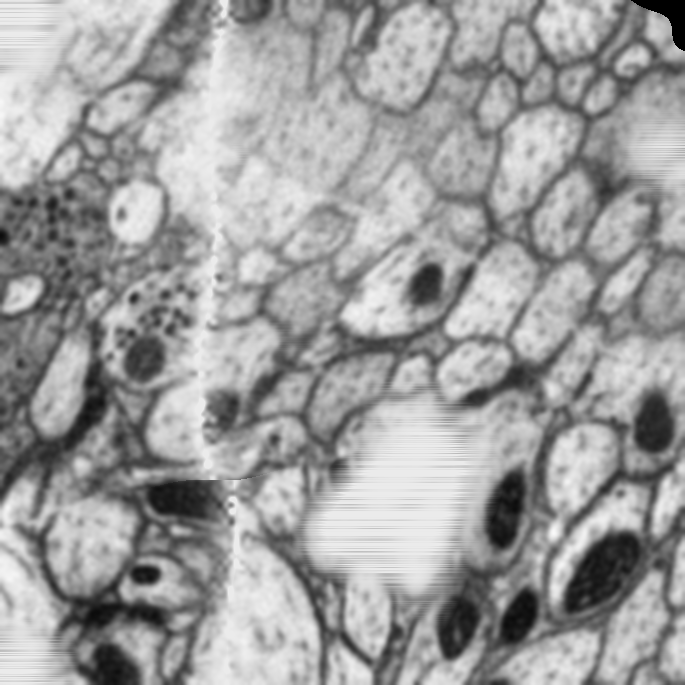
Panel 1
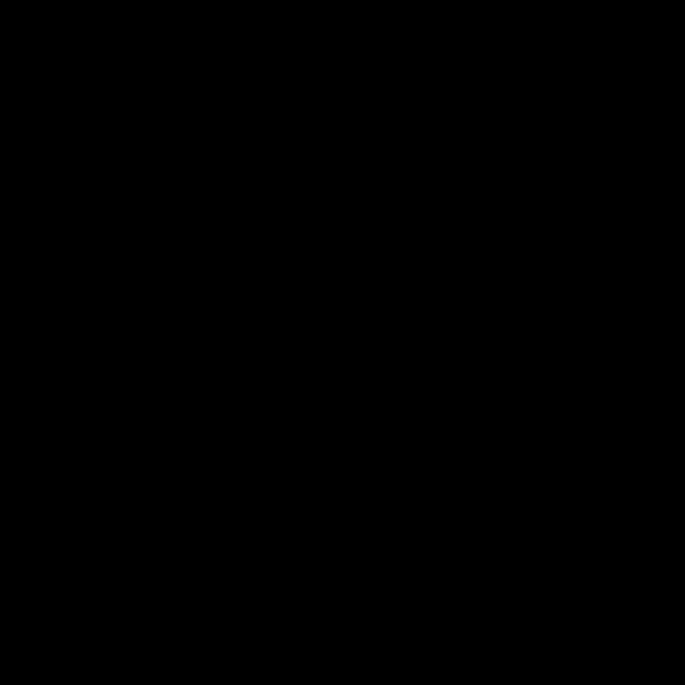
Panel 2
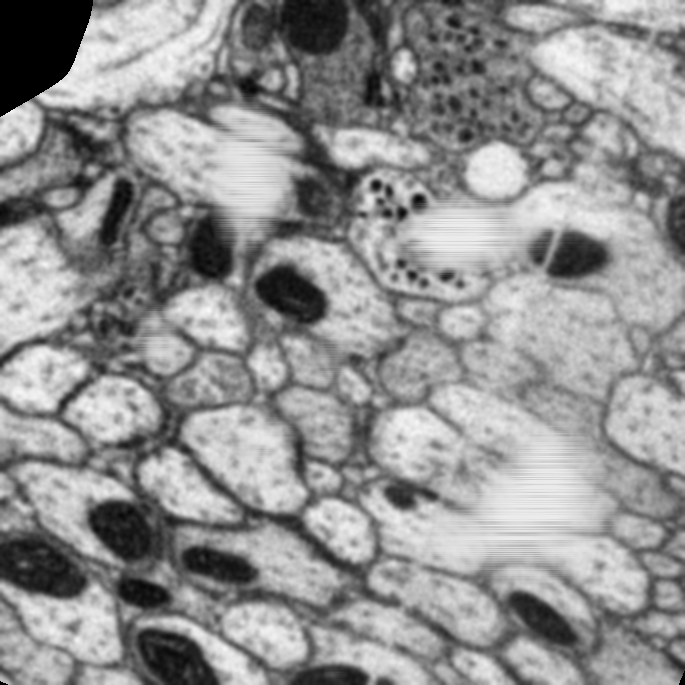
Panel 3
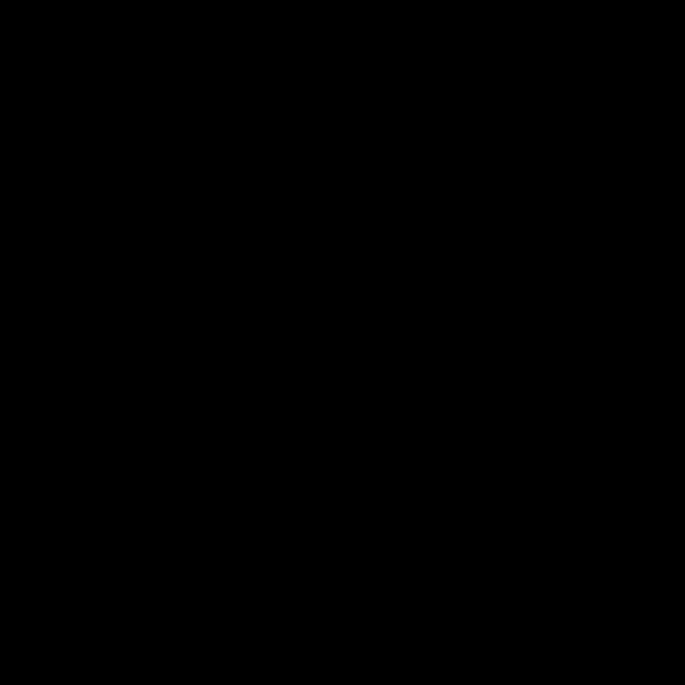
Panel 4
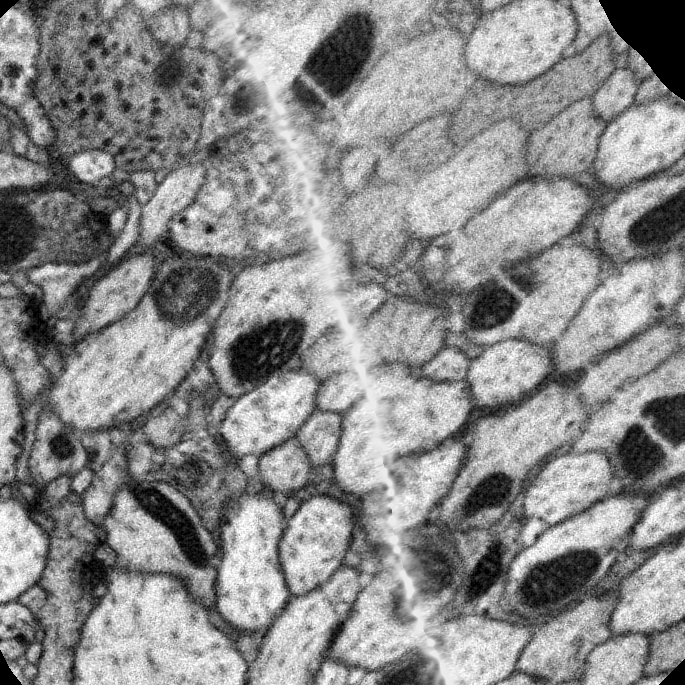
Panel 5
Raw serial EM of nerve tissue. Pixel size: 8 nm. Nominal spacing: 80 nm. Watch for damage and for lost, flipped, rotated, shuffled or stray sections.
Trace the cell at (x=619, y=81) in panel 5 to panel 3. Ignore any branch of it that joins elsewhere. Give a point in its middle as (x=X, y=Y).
(x=642, y=533)

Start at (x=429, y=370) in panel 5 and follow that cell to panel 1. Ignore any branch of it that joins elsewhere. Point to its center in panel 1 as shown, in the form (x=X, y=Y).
(x=412, y=373)

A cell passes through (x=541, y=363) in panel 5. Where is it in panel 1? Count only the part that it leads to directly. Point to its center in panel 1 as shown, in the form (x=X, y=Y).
(x=477, y=364)

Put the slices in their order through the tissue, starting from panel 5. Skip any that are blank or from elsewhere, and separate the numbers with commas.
5, 3, 1

